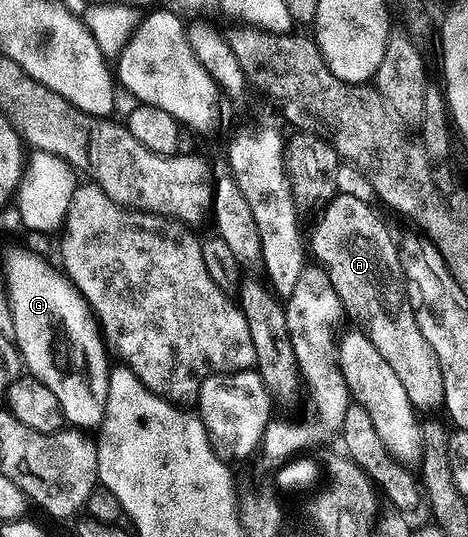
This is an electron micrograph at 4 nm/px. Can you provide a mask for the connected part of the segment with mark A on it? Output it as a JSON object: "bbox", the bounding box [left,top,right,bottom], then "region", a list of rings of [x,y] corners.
{"bbox":[310,194,444,410],"region":[[[339,194],[332,198],[327,205],[319,210],[320,218],[312,229],[312,245],[310,241],[310,253],[317,257],[319,268],[327,273],[330,283],[342,306],[343,312],[348,313],[357,321],[355,323],[363,332],[368,334],[370,343],[390,363],[394,375],[406,387],[406,395],[411,399],[417,410],[432,409],[443,406],[444,380],[442,379],[438,361],[430,343],[422,339],[422,331],[416,322],[417,310],[412,309],[412,301],[408,298],[410,286],[404,279],[402,263],[400,262],[400,250],[397,242],[392,241],[392,233],[384,226],[382,218],[378,217],[373,206],[367,201],[354,199],[354,195]]]}

